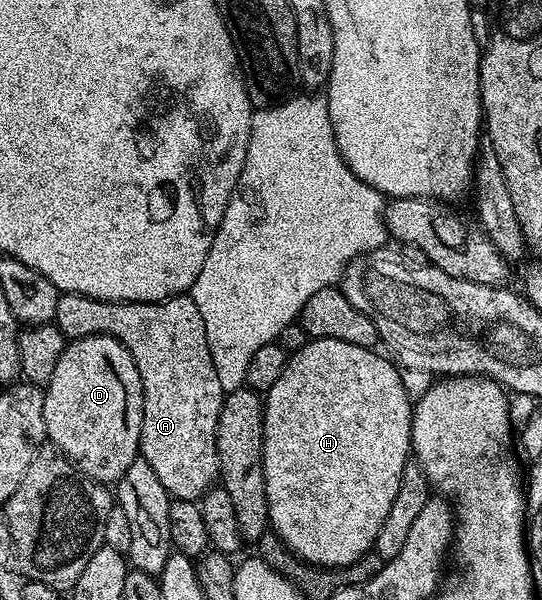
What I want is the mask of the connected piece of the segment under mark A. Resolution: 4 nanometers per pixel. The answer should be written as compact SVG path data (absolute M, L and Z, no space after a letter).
M62 293L55 322L66 340L110 335L129 350L143 381L140 458L151 465L170 497L200 500L219 479L217 426L227 392L215 374L195 301L183 294L161 303L108 303L79 293Z

